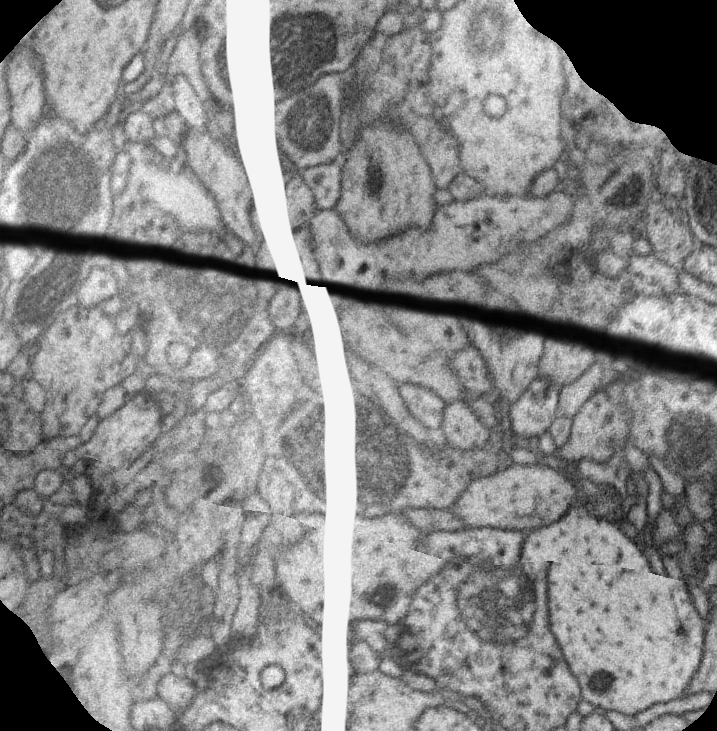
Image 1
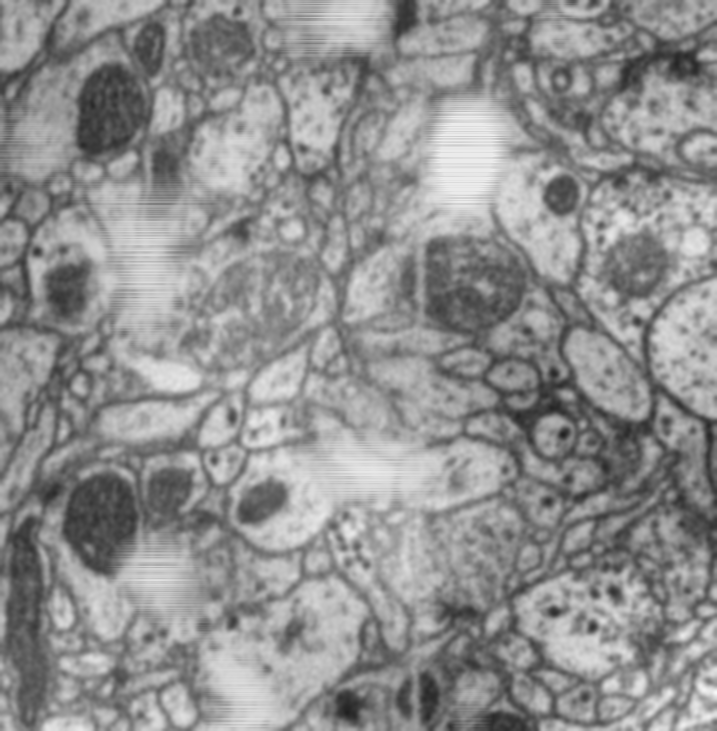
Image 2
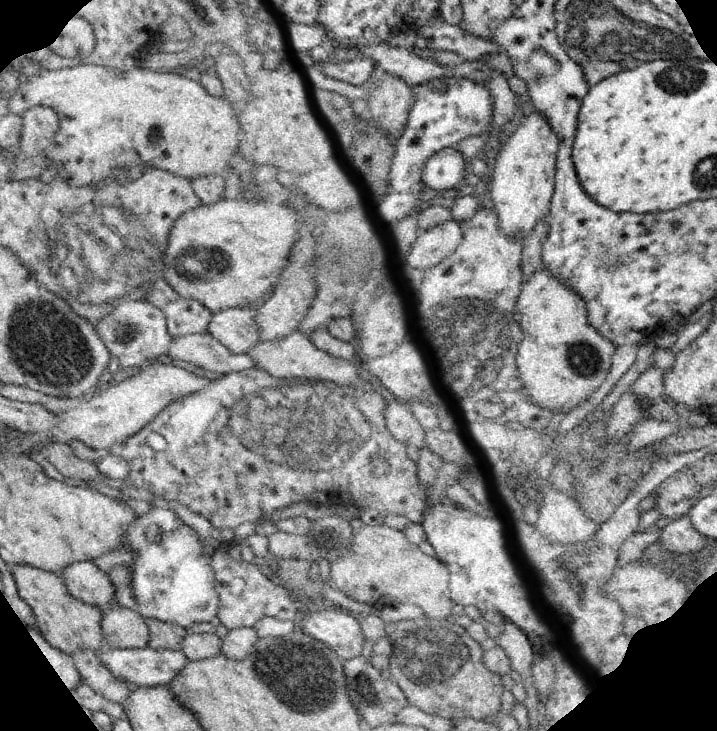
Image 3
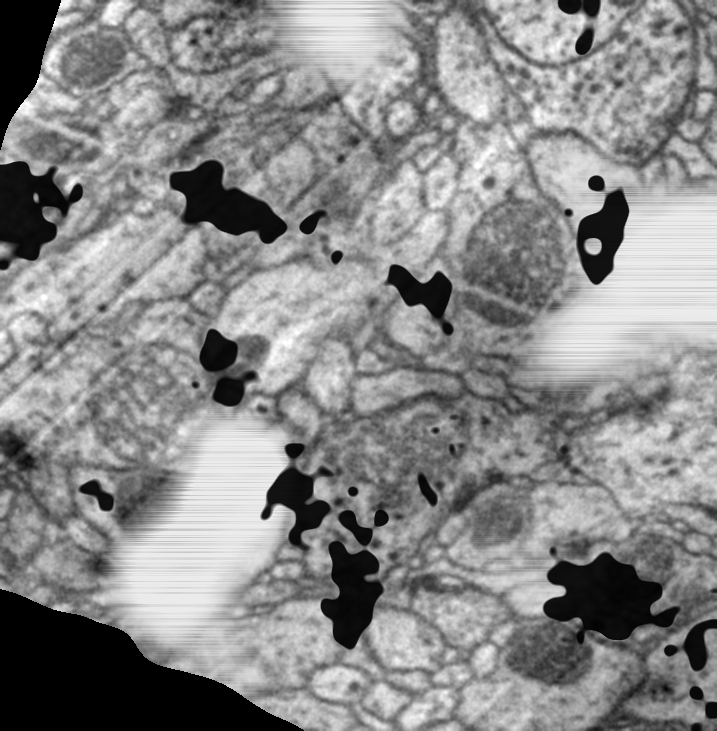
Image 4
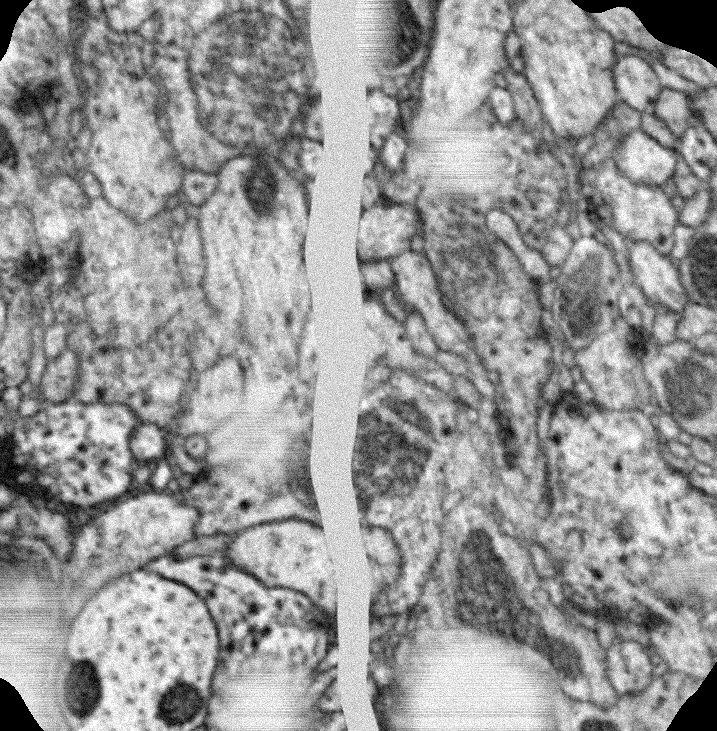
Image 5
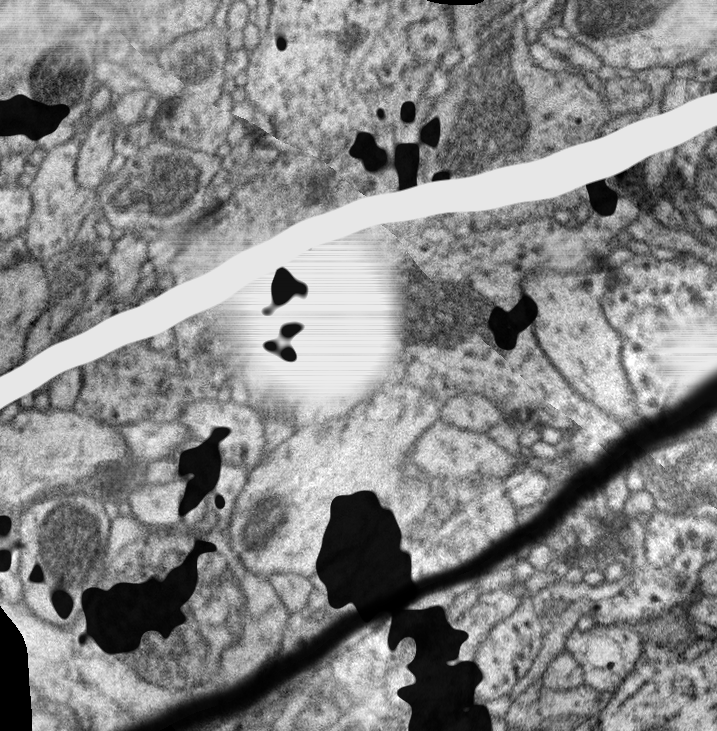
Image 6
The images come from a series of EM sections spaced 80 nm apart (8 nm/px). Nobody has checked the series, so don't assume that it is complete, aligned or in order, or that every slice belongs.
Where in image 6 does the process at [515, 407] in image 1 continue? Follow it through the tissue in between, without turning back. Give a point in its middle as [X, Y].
[523, 489]

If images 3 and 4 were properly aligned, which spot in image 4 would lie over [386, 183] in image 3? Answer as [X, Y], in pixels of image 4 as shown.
[367, 157]

